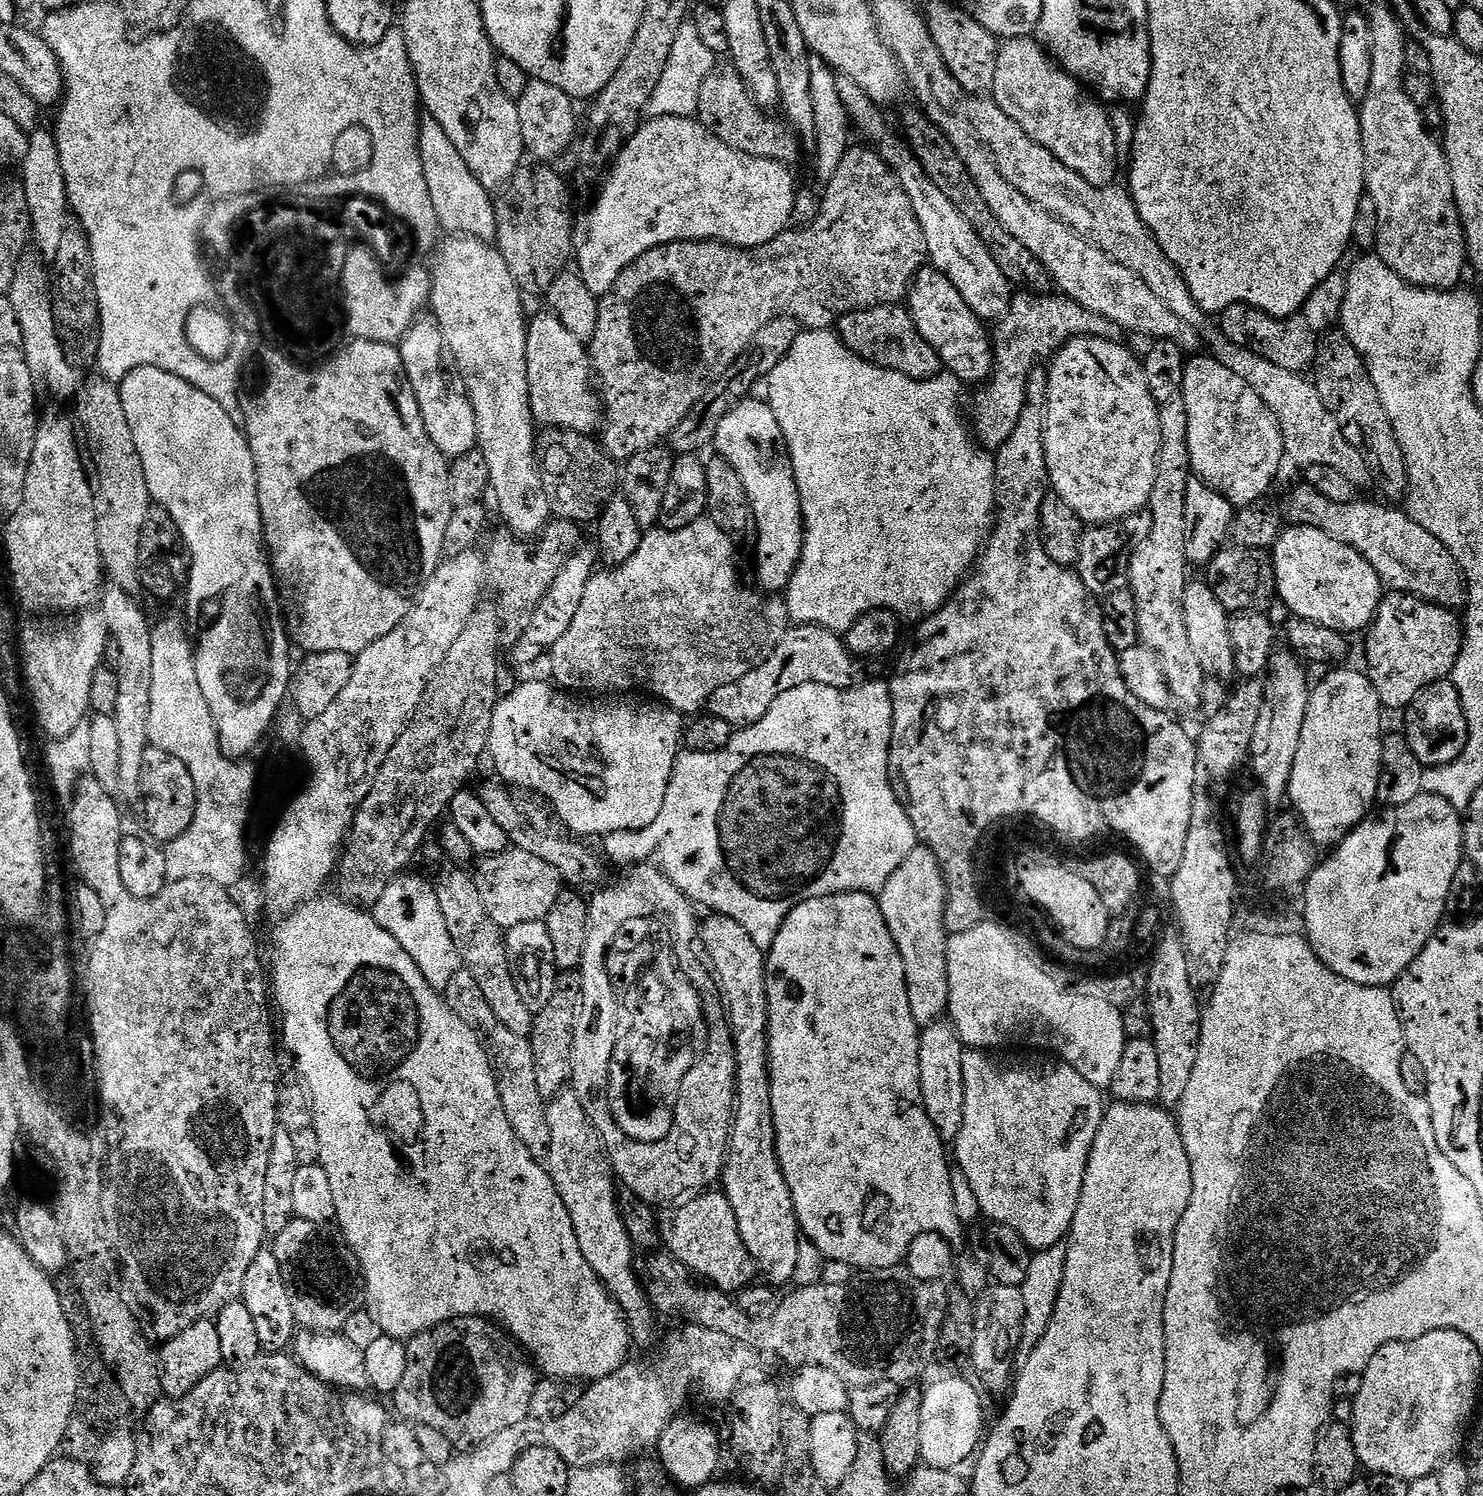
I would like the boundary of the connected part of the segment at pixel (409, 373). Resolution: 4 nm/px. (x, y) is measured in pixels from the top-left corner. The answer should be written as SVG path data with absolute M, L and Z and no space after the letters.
M424 314L417 318L404 331L404 336L398 341L398 351L404 367L404 375L408 378L408 385L416 395L420 407L420 417L424 423L426 434L434 446L445 458L455 458L473 451L476 443L476 419L472 410L472 403L467 395L455 392L448 385L444 377L444 368L440 365L440 355L445 355L444 339L436 317Z

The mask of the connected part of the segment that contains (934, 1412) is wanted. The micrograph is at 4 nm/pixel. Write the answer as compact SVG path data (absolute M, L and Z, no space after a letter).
M944 1376L941 1380L934 1381L929 1388L923 1389L920 1459L925 1465L952 1470L960 1466L956 1464L962 1463L963 1460L973 1459L985 1435L986 1424L984 1428L984 1408L980 1405L981 1393L977 1385L969 1380L963 1380L960 1376Z

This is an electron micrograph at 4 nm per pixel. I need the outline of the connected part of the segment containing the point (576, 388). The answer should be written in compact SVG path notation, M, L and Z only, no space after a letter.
M544 310L541 316L527 321L528 341L524 356L528 360L528 407L541 425L555 426L557 428L575 429L576 424L585 424L586 427L597 427L598 404L592 401L592 392L588 389L588 376L590 380L590 356L585 345L565 327L563 320L552 315L551 311Z

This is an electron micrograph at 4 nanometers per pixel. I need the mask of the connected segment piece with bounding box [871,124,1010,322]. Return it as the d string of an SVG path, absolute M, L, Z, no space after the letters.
M880 124L873 126L872 140L873 145L880 144L878 155L900 180L900 189L906 194L924 236L924 251L931 267L937 268L954 284L958 294L966 298L966 306L970 306L976 316L985 322L994 320L1006 307L1010 282L995 265L989 245L981 240L972 229L972 223L942 194L942 190L938 190L938 186L934 186L934 182L924 175L915 155L907 147L899 148L894 141L888 140Z

